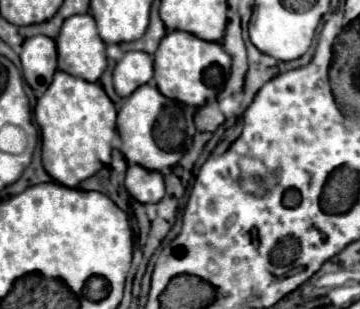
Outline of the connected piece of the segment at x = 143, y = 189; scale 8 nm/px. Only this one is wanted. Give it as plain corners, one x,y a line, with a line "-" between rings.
129,166
125,188
135,200
143,204
147,202
155,204
165,196
163,176
159,172
147,172
147,168
139,168
139,166

